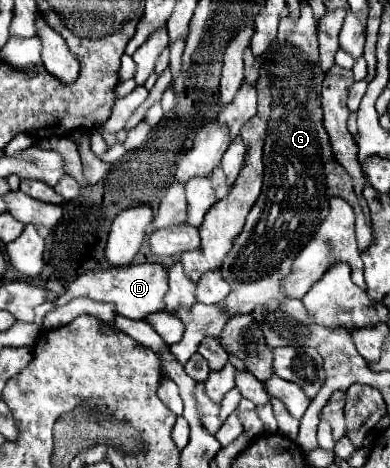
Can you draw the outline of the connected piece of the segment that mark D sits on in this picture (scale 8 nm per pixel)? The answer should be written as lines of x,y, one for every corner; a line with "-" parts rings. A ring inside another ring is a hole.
141,263
141,265
87,271
69,285
69,289
57,299
57,305
65,305
75,297
91,297
95,301
115,303
121,317
145,319
149,313
165,309
163,303
165,293
167,293
167,269
159,263

